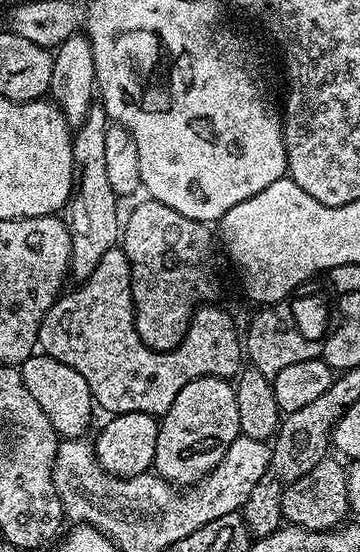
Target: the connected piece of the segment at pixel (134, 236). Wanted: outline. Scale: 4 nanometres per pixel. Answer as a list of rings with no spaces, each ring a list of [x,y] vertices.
[[[148,197],[145,200],[145,203],[137,205],[136,211],[126,215],[122,223],[122,250],[126,253],[132,274],[132,312],[138,337],[151,351],[173,351],[186,337],[196,308],[207,304],[211,300],[208,298],[216,291],[216,283],[212,280],[214,231],[207,223],[174,213],[170,205],[162,205],[157,199]]]

